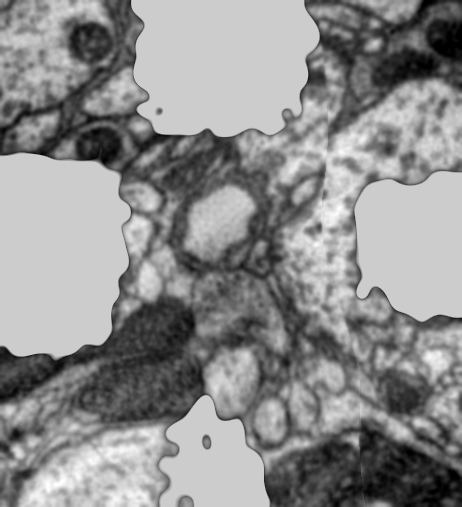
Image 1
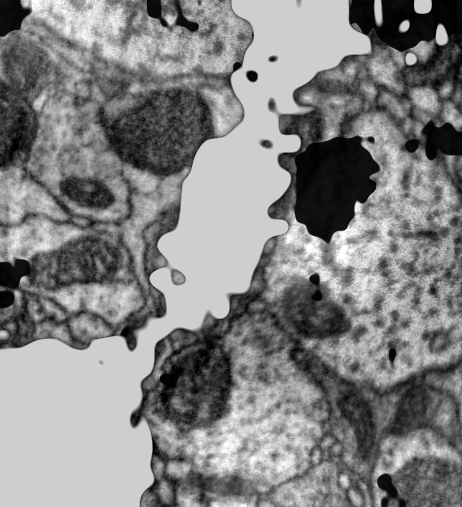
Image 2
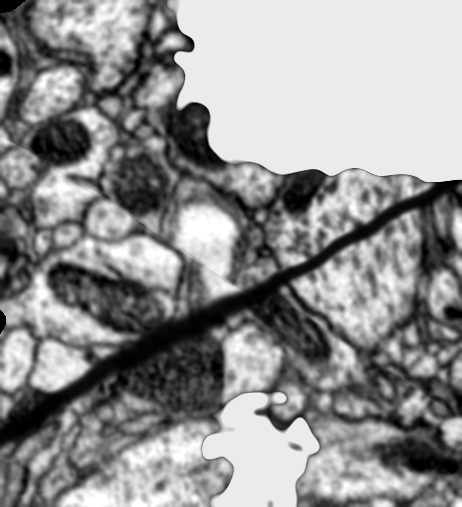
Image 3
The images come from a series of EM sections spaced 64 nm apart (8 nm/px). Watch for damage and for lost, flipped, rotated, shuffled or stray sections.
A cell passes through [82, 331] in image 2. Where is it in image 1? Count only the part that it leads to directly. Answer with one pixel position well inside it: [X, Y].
[136, 195]

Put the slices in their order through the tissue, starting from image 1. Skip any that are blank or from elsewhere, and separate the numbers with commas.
1, 3, 2

